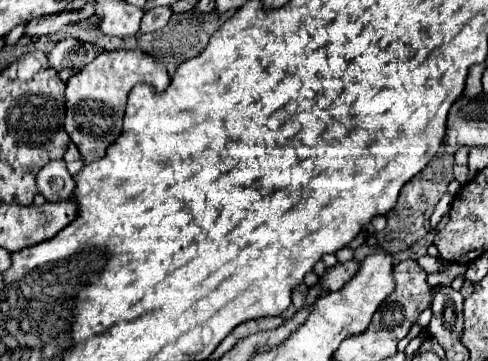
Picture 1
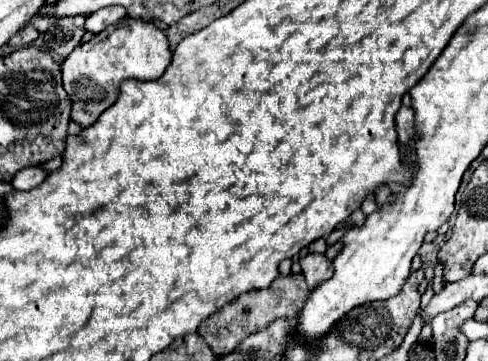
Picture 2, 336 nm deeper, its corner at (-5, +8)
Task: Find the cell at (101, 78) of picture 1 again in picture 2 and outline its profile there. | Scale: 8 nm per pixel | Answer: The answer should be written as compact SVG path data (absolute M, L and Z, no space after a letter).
M127 16L121 18L117 24L95 34L89 42L77 46L61 64L63 88L69 98L77 98L73 102L71 120L75 120L81 128L91 126L101 112L105 112L117 100L119 84L123 80L157 80L169 64L171 50L163 30L145 20L133 20Z

